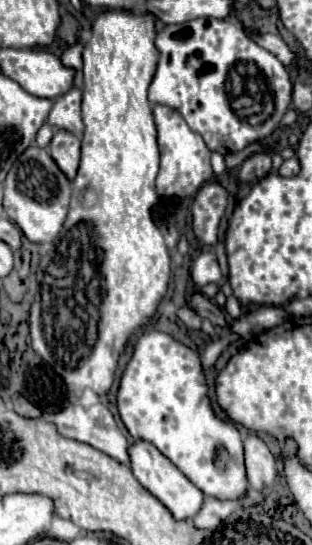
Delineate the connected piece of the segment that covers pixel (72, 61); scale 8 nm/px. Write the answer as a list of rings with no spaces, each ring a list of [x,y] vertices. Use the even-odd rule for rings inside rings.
[[[76,42],[74,46],[66,48],[60,56],[62,64],[66,68],[72,68],[74,70],[74,86],[76,88],[82,88],[82,44]]]

